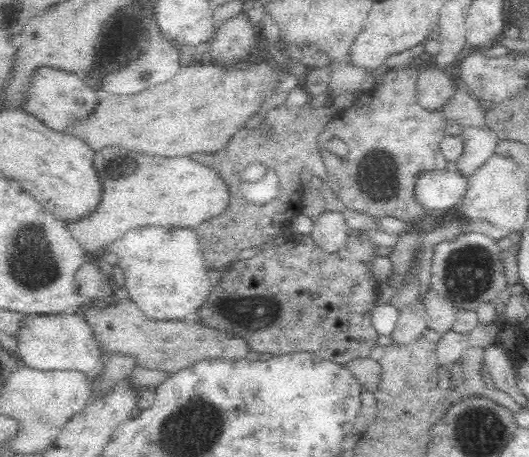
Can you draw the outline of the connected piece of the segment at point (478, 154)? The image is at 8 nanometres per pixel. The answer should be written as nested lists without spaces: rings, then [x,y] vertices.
[[[487,123],[463,126],[464,151],[456,160],[457,167],[466,175],[472,175],[487,159],[495,154],[498,132]]]

